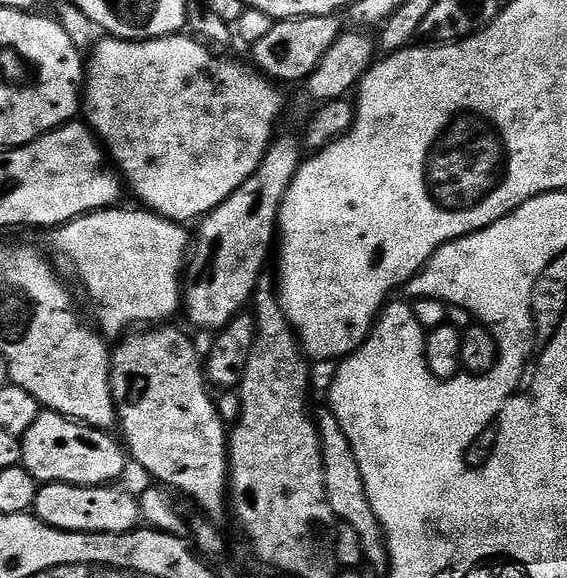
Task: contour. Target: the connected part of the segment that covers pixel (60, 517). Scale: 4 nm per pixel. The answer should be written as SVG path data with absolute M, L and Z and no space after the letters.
M49 482L35 491L33 513L46 526L66 530L69 534L129 534L140 525L139 499L115 484L105 486L70 486L64 482Z

